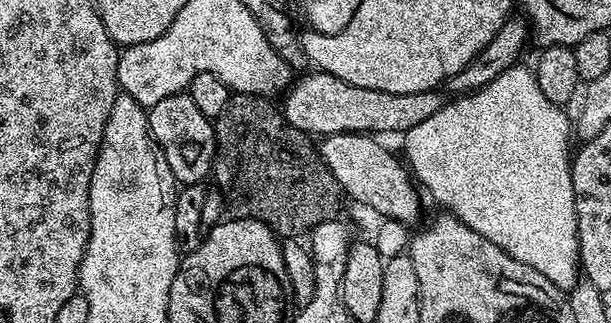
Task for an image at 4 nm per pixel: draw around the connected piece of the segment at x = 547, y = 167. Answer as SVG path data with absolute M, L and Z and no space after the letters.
M516 66L505 70L493 82L489 82L483 88L478 88L475 92L459 94L454 97L455 101L444 103L433 118L425 118L421 126L413 126L413 130L402 133L403 148L411 155L409 168L414 179L436 200L440 209L446 210L452 216L456 216L465 226L477 230L481 238L489 238L493 246L501 246L505 254L517 258L517 262L525 262L525 266L533 266L533 270L540 272L549 282L564 290L570 290L575 284L575 279L580 279L581 265L579 263L579 235L577 234L577 210L575 209L575 195L573 194L573 182L571 181L571 161L573 159L573 120L566 116L564 109L558 104L549 102L545 94L541 94L541 86L537 86L537 78L530 67Z

